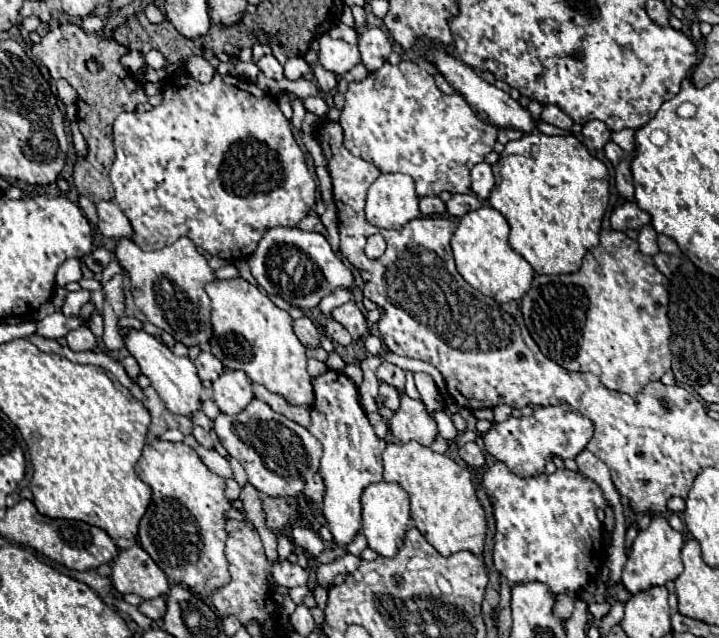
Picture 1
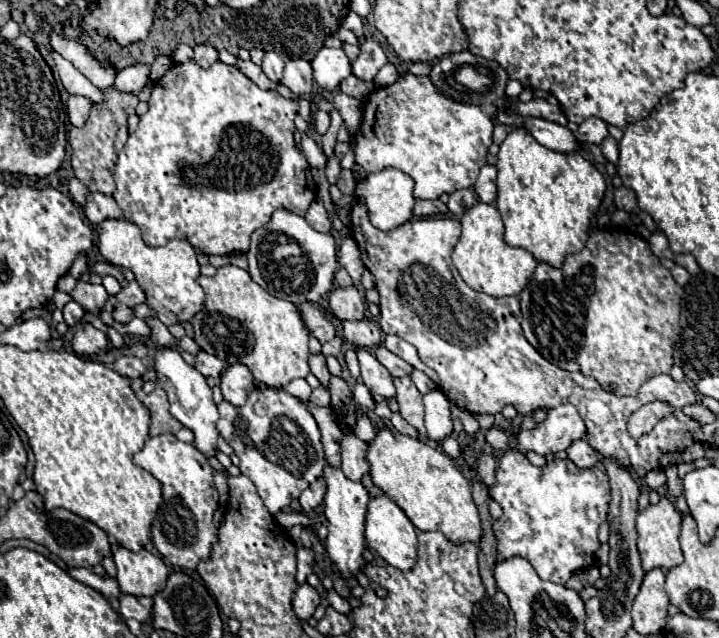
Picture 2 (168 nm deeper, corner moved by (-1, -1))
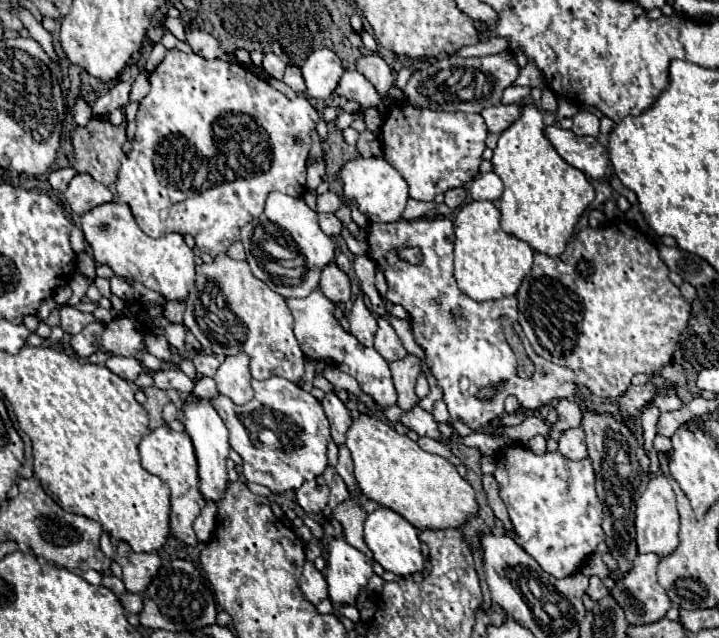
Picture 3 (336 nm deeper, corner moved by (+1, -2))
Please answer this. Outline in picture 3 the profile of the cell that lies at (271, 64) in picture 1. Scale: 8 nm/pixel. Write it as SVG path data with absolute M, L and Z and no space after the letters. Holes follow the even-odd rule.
M266 52L264 54L264 62L262 62L262 68L272 76L272 78L276 78L276 80L282 80L282 76L284 76L284 68L286 68L286 64L274 54L274 52Z

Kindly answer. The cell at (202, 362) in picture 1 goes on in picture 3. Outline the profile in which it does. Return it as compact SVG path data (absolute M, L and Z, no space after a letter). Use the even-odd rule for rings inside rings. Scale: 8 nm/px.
M196 354L196 356L192 358L192 362L194 362L196 370L198 370L202 376L210 376L210 378L214 378L214 374L216 374L216 370L218 370L218 366L220 366L214 354Z

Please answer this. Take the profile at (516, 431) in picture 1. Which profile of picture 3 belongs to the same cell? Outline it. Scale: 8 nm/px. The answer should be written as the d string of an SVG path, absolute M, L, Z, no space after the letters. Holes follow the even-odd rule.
M558 400L554 402L554 408L558 412L558 420L556 424L550 426L550 438L558 440L558 436L562 432L566 432L566 428L578 428L582 422L582 410L578 406L578 402L574 400Z

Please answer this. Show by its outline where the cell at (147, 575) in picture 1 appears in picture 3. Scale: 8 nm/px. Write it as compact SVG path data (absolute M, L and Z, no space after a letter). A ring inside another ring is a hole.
M120 542L116 548L116 562L122 568L122 580L126 584L128 592L134 594L144 594L150 580L160 568L160 556L150 552L150 554L136 554L130 550L126 542Z

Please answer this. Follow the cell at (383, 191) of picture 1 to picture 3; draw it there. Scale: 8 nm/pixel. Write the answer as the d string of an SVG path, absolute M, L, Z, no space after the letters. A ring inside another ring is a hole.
M356 158L352 162L346 162L340 170L340 180L344 182L344 196L358 206L358 210L370 220L370 222L398 222L402 218L402 212L408 202L408 184L402 178L402 174L390 166L382 158Z

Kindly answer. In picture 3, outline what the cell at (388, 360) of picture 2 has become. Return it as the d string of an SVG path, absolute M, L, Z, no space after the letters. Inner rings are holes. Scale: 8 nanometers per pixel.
M378 318L378 330L376 330L376 338L374 338L374 348L384 356L386 362L402 360L402 356L408 354L404 350L404 346L402 346L400 338L396 336L394 328L388 324L386 318Z

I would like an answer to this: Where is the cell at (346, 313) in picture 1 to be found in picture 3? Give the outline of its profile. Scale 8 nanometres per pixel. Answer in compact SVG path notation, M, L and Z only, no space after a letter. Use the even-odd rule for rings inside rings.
M332 262L322 270L322 280L320 280L320 292L332 300L334 304L346 304L352 296L350 292L350 280L348 276L338 270L338 266Z

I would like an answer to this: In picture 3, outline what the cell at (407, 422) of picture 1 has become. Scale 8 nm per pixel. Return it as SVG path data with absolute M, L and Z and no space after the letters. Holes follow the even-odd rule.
M408 354L404 360L392 362L390 370L392 370L394 388L396 388L396 394L398 394L398 406L404 412L410 412L412 408L418 406L418 400L420 400L416 396L416 392L414 392L416 378L420 374L420 364L418 364L418 360L414 356Z

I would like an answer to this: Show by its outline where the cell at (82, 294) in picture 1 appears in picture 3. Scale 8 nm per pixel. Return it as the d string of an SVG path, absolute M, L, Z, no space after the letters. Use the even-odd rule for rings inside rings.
M62 306L60 308L60 320L62 320L62 330L66 334L78 334L86 324L96 321L94 314L86 314L86 312L80 312L76 310L74 306Z

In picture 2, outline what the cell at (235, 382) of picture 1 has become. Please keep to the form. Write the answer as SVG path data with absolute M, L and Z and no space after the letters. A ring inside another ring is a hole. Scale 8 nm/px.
M242 363L228 365L226 371L222 373L222 395L226 401L232 405L242 405L248 397L248 393L254 389L254 377L250 369Z

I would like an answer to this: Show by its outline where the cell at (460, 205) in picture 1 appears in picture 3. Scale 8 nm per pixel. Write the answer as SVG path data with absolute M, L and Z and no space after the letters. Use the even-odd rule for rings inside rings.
M452 188L452 190L448 190L448 192L444 192L444 202L446 202L446 206L448 208L452 208L452 210L456 210L456 208L460 208L462 204L466 204L466 198L468 198L468 194L466 194L466 190L464 188Z

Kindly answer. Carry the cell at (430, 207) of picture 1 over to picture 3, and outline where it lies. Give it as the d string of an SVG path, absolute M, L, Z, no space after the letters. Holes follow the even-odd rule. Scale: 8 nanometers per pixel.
M408 200L406 210L402 218L406 220L416 220L416 218L436 218L436 216L448 216L450 208L446 204L436 204L436 202L420 202L420 200Z

